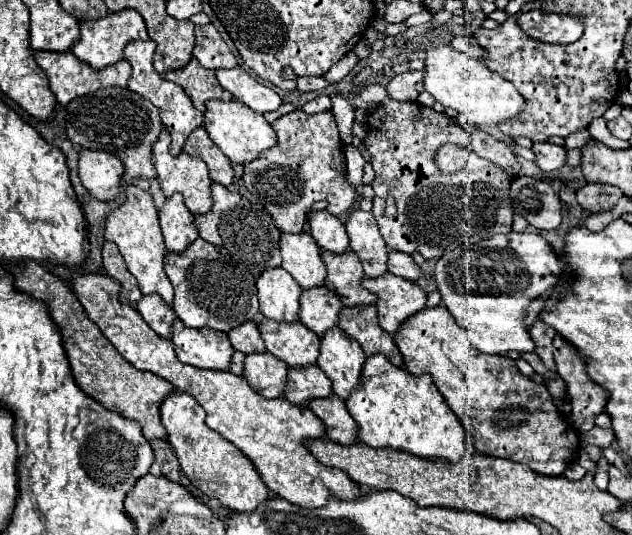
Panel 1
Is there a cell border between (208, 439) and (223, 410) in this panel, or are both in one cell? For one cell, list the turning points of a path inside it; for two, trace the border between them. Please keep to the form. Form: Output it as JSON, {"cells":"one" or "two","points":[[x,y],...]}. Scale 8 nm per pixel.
{"cells":"two","points":[[188,394],[195,398],[199,406],[205,410],[207,426],[218,432],[225,440],[231,442],[235,448],[241,450],[245,455]]}

